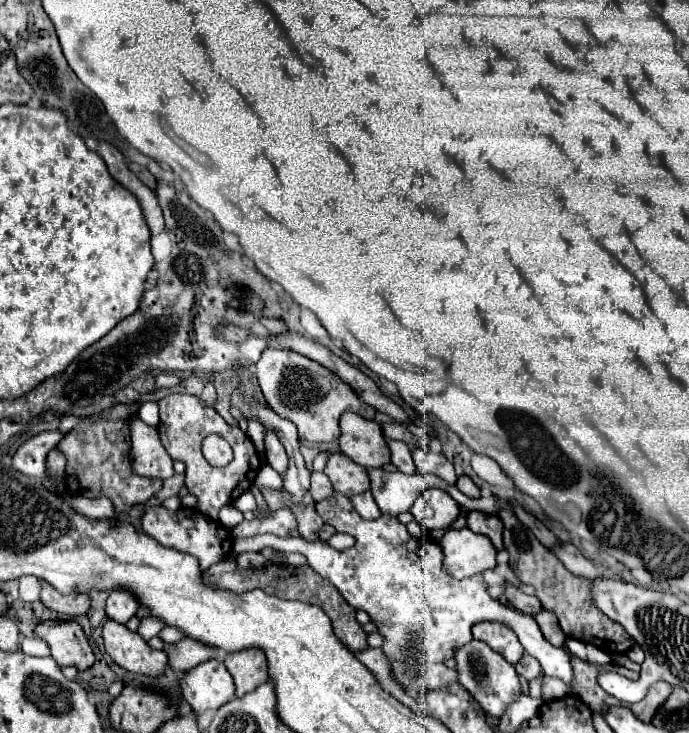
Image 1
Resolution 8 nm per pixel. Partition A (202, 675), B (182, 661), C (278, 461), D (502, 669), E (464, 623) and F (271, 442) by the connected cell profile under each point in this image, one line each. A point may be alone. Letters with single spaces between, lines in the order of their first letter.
A
B
C F
D
E

